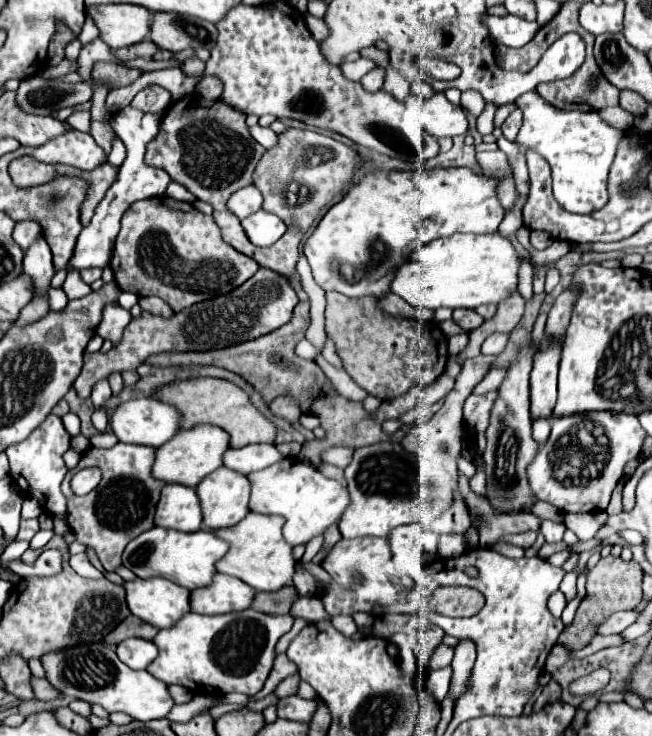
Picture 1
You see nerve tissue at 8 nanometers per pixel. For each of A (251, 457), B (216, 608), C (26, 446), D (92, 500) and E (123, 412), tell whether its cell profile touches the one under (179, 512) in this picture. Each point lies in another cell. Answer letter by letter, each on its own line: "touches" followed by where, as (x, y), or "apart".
A: apart
B: apart
C: apart
D: touches (157, 505)
E: apart

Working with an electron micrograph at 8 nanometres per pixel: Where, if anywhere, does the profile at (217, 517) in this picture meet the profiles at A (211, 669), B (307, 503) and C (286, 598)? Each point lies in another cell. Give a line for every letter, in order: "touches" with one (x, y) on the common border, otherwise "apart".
A: apart
B: touches (250, 493)
C: apart

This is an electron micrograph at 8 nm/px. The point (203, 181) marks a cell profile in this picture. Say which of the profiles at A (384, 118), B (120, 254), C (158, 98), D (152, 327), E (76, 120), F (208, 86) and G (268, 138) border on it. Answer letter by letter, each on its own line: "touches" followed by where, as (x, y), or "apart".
A: touches (233, 107)
B: touches (231, 245)
C: touches (167, 107)
D: touches (277, 272)
E: apart
F: touches (205, 97)
G: touches (255, 139)

